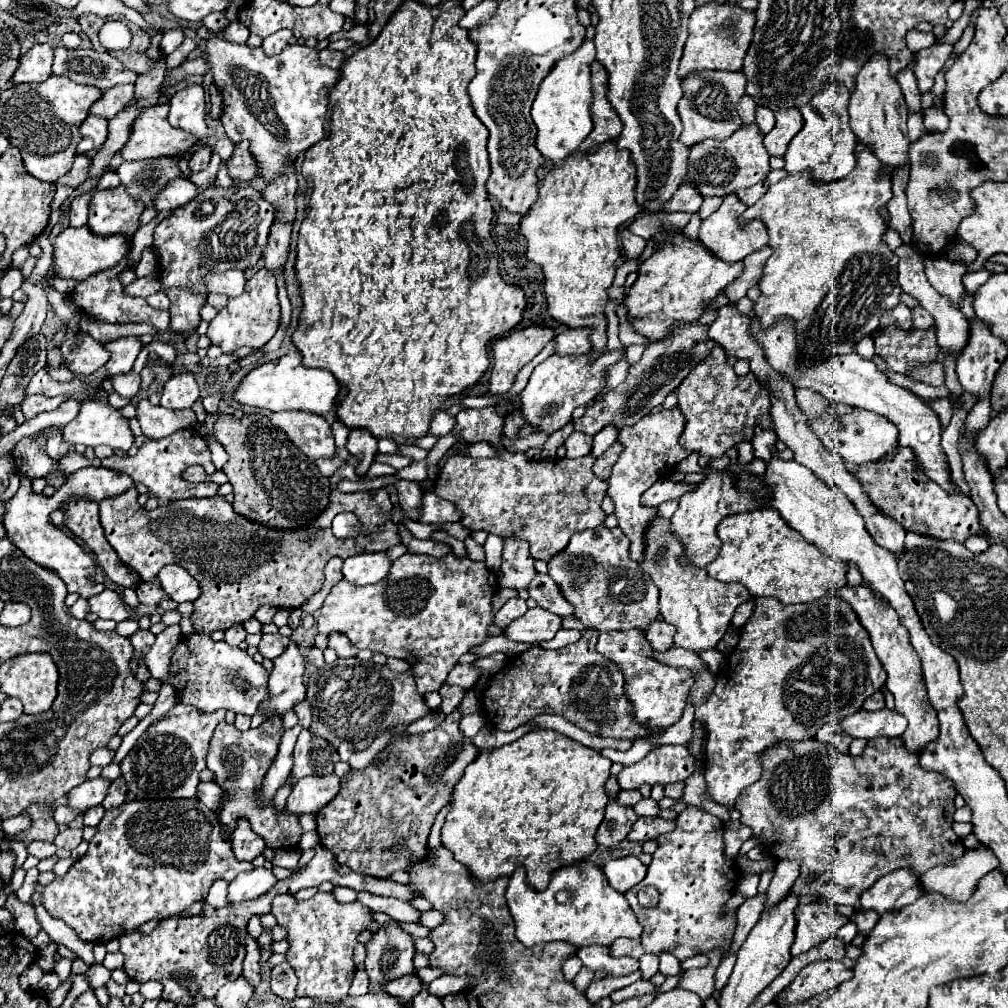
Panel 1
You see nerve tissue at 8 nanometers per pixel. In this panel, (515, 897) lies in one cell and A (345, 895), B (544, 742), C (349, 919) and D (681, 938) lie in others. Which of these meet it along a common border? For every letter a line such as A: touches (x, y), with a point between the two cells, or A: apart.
A: apart
B: touches (550, 875)
C: apart
D: touches (637, 921)

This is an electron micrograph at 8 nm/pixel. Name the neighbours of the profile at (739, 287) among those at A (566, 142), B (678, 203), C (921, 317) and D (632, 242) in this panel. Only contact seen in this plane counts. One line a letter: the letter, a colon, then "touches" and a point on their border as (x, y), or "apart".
A: apart
B: apart
C: apart
D: apart

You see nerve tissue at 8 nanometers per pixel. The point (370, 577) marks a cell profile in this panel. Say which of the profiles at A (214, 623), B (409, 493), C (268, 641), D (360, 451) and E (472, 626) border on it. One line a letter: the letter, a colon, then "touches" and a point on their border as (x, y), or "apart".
A: touches (364, 552)
B: apart
C: apart
D: apart
E: touches (368, 583)

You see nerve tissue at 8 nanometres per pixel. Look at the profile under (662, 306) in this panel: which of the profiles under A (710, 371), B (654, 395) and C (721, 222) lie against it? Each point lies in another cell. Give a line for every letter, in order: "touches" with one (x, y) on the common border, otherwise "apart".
A: apart
B: touches (670, 331)
C: touches (717, 255)

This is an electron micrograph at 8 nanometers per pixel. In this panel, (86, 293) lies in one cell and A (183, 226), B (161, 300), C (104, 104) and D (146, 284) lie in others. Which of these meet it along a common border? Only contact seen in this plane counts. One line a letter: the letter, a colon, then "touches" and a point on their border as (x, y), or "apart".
A: touches (170, 318)
B: touches (154, 307)
C: apart
D: touches (132, 296)

